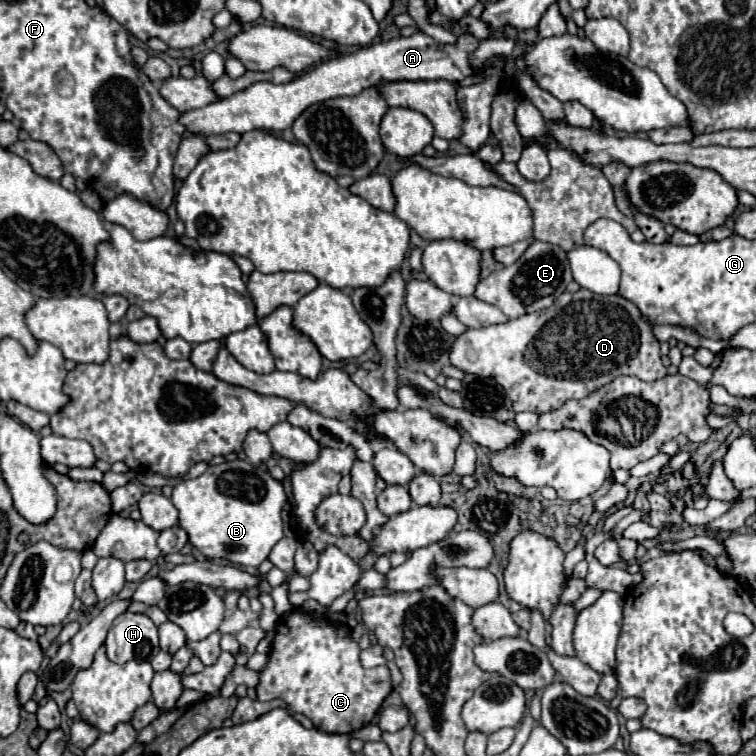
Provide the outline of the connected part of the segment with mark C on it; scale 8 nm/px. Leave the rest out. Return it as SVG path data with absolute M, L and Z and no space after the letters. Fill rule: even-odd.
M294 610L278 620L268 666L260 672L256 686L258 700L280 698L294 712L308 716L316 728L350 734L370 724L384 698L392 692L390 670L386 666L364 670L358 654L360 648L350 640L348 628L338 628L326 618Z

